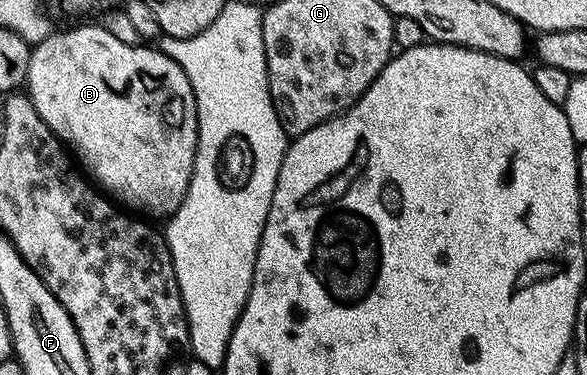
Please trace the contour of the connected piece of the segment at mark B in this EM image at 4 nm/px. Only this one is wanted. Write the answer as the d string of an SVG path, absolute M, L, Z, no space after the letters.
M96 23L96 25L76 25L73 29L62 30L61 33L60 30L53 31L46 39L39 41L33 48L32 58L30 59L30 71L26 82L26 92L28 98L34 103L38 115L42 115L46 127L50 127L53 135L71 146L74 153L74 148L76 148L77 154L75 153L75 156L78 161L78 156L80 156L81 162L79 161L79 164L82 166L83 172L109 198L115 199L121 206L127 207L137 214L147 215L149 218L161 217L161 219L167 219L178 211L178 207L190 187L190 179L194 171L194 163L196 162L198 115L196 114L194 91L190 87L190 78L186 75L186 71L182 71L182 67L173 57L168 56L167 52L160 50L159 53L158 50L152 48L156 47L149 47L144 43L138 45L122 43L116 36L110 35L110 31L106 31L103 24L100 23Z

